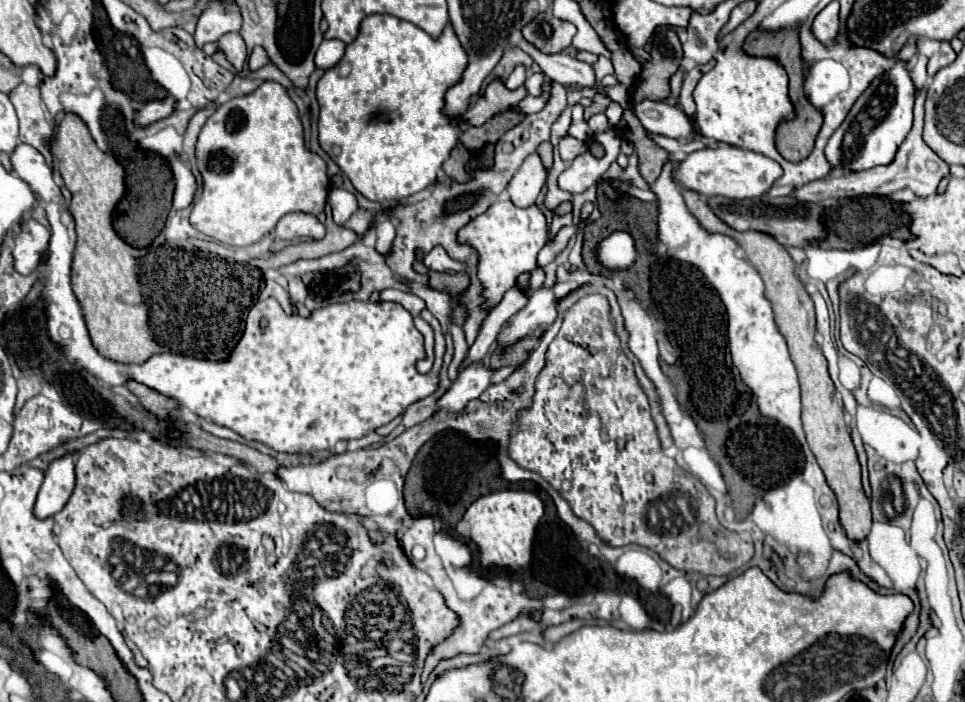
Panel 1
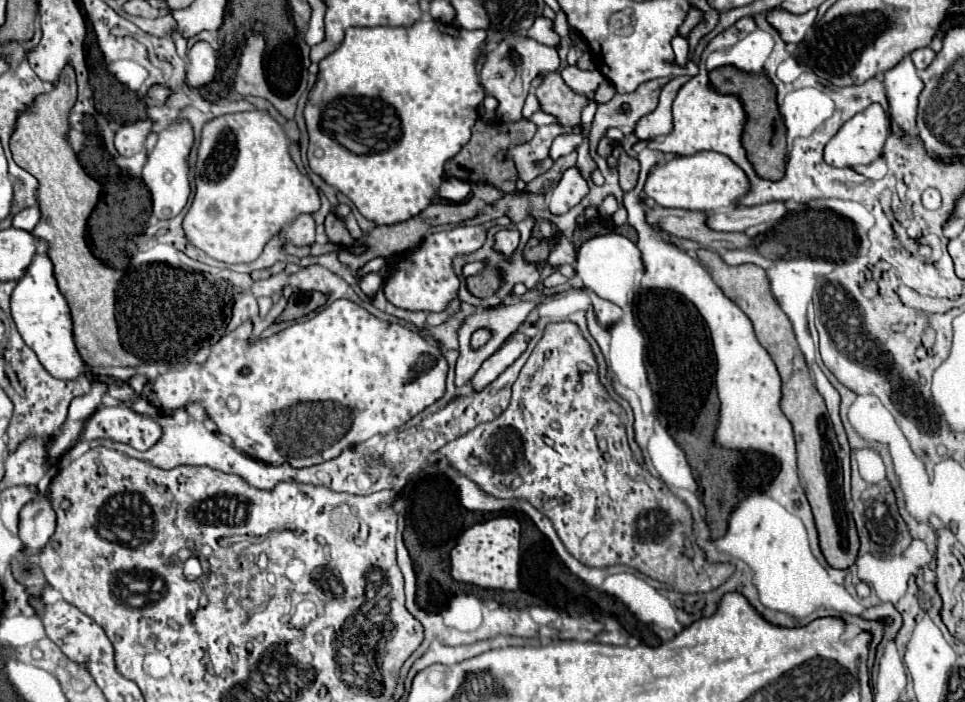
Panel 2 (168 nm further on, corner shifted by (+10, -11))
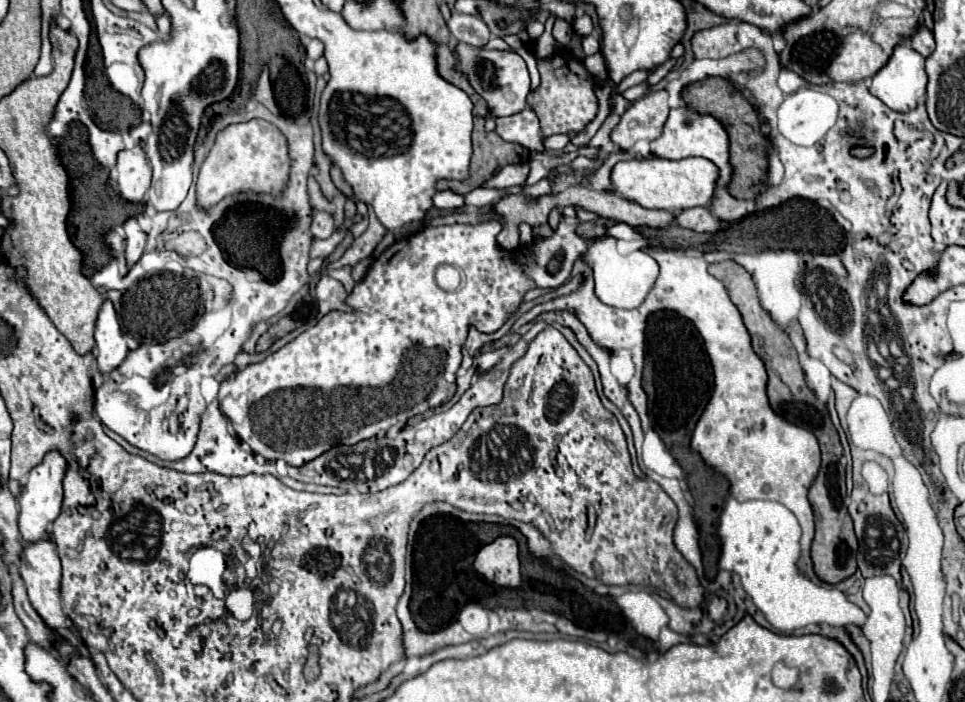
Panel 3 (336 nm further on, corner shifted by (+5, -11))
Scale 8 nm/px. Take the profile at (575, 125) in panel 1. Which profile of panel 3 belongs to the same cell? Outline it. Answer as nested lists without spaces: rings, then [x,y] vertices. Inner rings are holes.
[[[516,163],[516,165],[506,165],[496,177],[484,183],[484,187],[492,189],[510,189],[514,185],[522,185],[530,173],[528,163]]]

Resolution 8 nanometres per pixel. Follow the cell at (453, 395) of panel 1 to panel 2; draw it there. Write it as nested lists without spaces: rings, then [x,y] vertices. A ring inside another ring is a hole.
[[[523,333],[513,335],[511,339],[507,339],[483,365],[481,369],[475,373],[475,377],[471,379],[471,385],[475,391],[481,391],[485,385],[489,385],[493,379],[497,379],[497,375],[501,375],[501,371],[505,371],[509,365],[515,363],[515,359],[527,349],[527,341]]]

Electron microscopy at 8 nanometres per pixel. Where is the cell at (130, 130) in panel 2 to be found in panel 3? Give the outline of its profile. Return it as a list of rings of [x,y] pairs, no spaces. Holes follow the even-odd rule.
[[[140,145],[118,153],[118,191],[126,201],[144,201],[150,187],[150,163]]]

